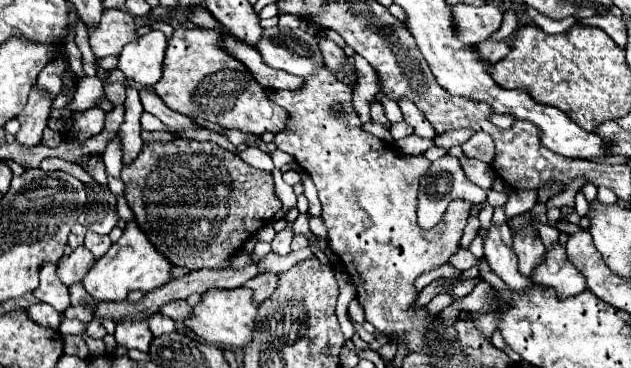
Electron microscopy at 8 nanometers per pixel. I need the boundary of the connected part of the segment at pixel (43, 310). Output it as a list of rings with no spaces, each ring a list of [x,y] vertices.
[[[36,303],[36,305],[30,305],[26,309],[28,317],[32,321],[36,321],[38,325],[44,325],[44,327],[52,327],[52,329],[58,329],[60,325],[60,313],[50,309],[50,305],[44,305],[44,303]]]

